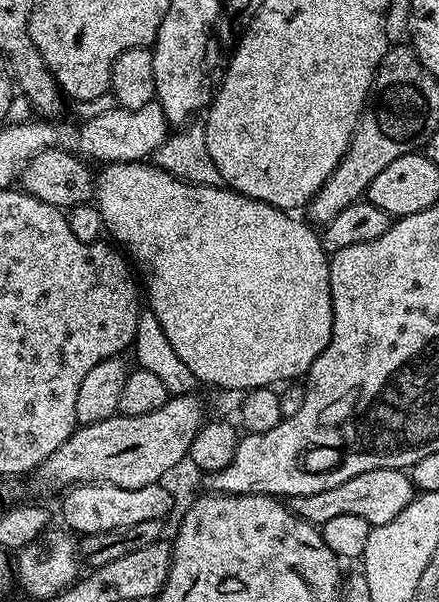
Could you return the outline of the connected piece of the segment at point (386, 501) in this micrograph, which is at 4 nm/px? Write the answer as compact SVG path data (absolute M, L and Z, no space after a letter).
M381 467L368 469L364 473L356 473L348 481L335 485L332 489L324 489L321 493L304 493L295 495L289 500L289 510L294 516L306 523L320 525L324 521L332 521L336 517L349 513L351 517L364 517L371 527L388 525L407 505L413 501L416 494L414 482L410 480L405 470L396 467Z

